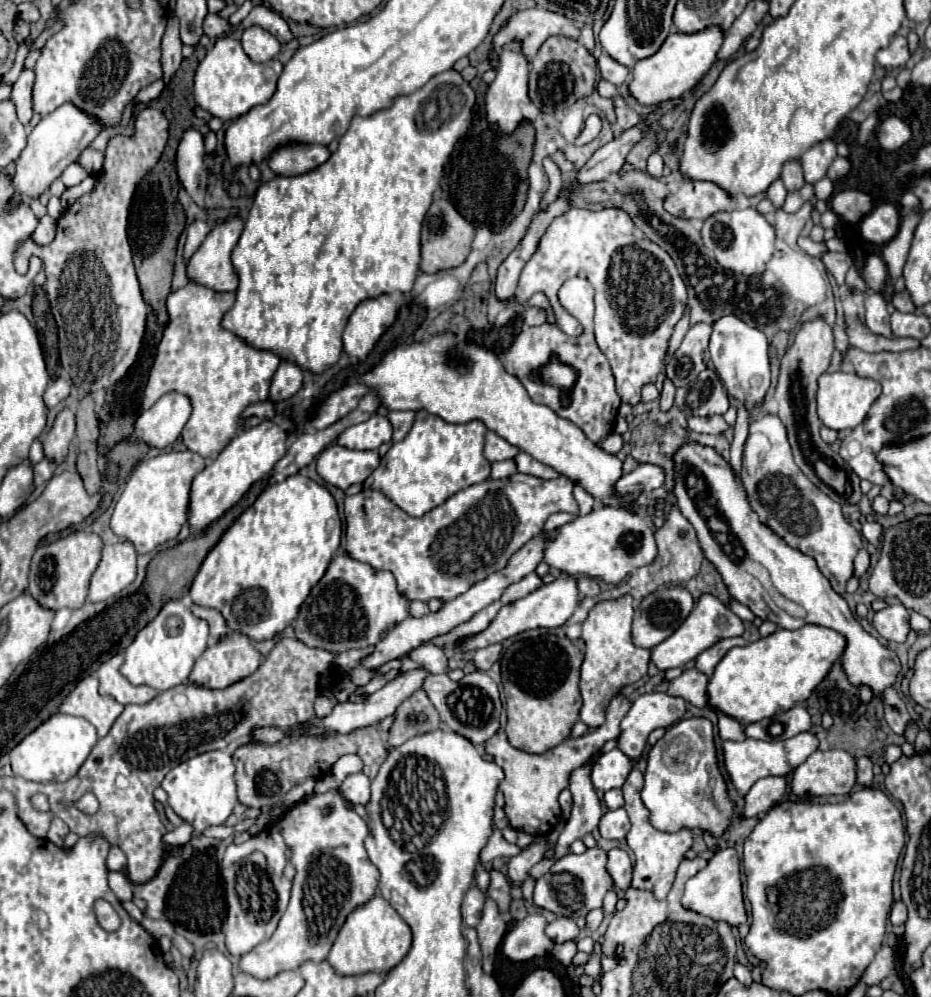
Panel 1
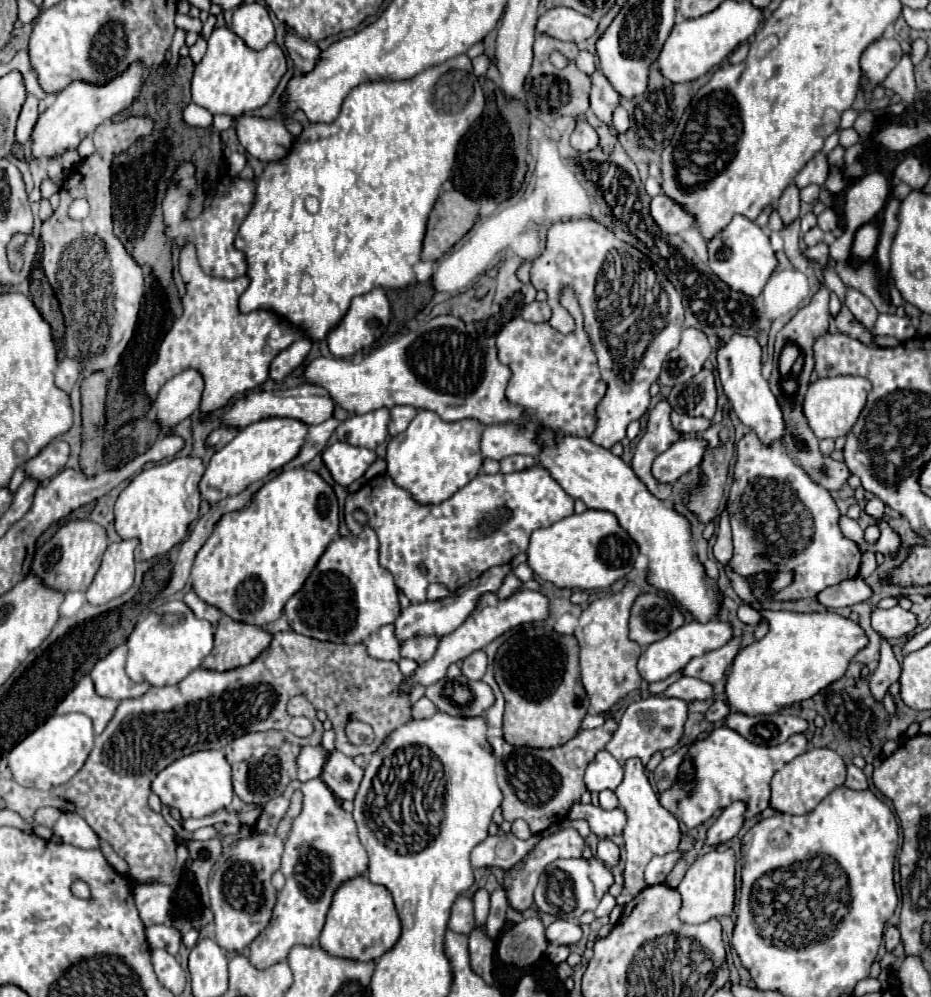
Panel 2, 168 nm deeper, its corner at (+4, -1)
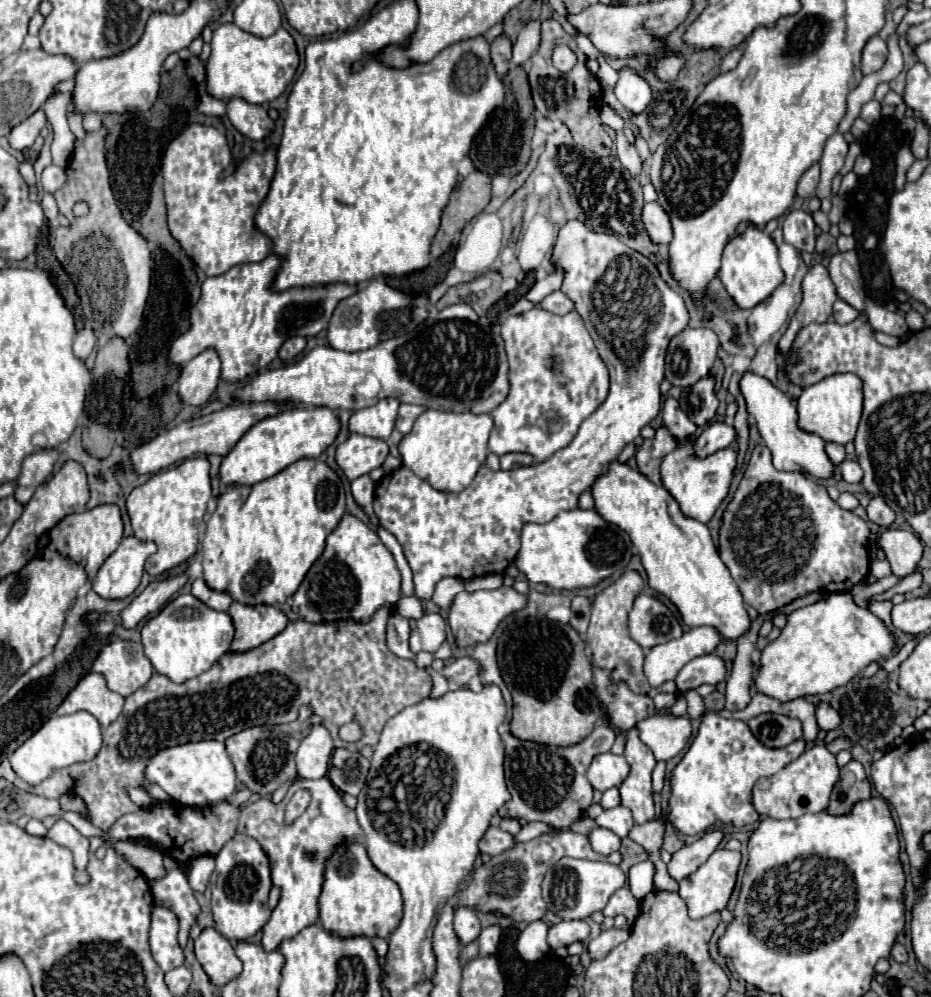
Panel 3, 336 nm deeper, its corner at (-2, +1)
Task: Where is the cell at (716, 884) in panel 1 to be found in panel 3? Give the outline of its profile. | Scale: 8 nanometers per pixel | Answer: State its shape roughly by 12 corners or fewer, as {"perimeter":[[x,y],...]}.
{"perimeter":[[716,849],[680,881],[692,919],[722,911],[740,851]]}

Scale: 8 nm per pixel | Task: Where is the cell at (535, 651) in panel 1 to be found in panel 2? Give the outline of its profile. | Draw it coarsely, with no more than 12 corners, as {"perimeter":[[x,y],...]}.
{"perimeter":[[552,621],[494,659],[504,739],[550,749],[580,731],[578,641]]}

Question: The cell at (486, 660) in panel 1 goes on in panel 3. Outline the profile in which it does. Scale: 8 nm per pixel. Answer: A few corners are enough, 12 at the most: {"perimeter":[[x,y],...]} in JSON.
{"perimeter":[[472,657],[444,665],[442,675],[454,685],[466,685],[478,675]]}

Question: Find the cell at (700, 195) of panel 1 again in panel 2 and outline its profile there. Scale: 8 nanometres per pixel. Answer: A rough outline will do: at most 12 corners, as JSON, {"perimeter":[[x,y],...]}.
{"perimeter":[[662,193],[652,199],[654,221],[668,235],[694,227],[694,215]]}

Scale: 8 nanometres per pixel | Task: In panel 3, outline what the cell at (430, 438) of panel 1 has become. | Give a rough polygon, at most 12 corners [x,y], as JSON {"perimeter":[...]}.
{"perimeter":[[424,411],[400,441],[408,469],[466,489],[488,455],[492,417]]}

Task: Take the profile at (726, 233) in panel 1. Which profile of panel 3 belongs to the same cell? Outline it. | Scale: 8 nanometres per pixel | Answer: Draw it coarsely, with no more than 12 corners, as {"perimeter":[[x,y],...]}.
{"perimeter":[[756,227],[724,249],[718,277],[740,309],[784,283],[778,249]]}

